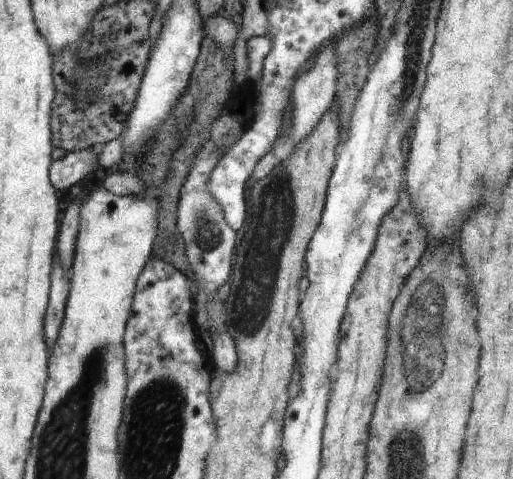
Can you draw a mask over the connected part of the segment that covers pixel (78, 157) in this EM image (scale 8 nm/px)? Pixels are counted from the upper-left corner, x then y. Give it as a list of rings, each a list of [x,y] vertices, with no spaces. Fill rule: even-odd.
[[[92,148],[71,151],[52,162],[49,168],[49,178],[55,190],[67,190],[75,186],[77,182],[82,183],[85,176],[98,167],[98,156]]]

